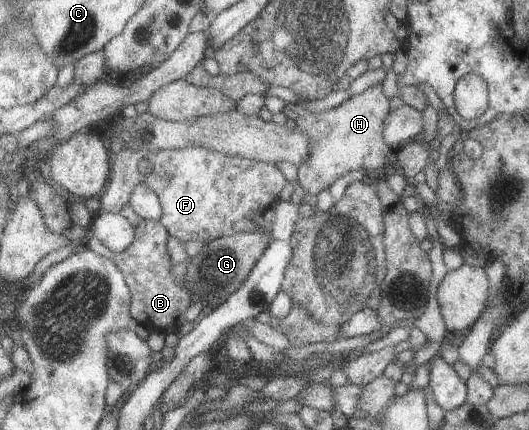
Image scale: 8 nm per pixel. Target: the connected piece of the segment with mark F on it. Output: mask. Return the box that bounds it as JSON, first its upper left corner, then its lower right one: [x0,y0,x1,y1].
[100,146,289,243]

